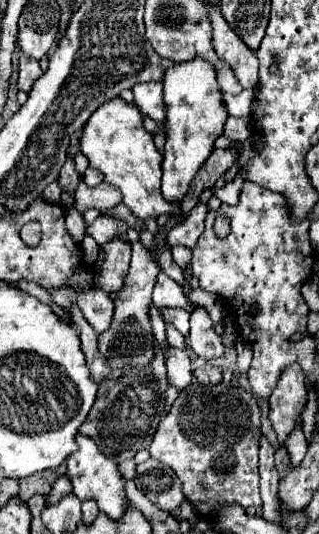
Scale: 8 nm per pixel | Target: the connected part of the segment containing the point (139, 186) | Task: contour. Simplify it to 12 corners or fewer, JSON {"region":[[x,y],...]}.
{"region":[[101,105],[79,149],[139,219],[179,213],[137,105]]}

